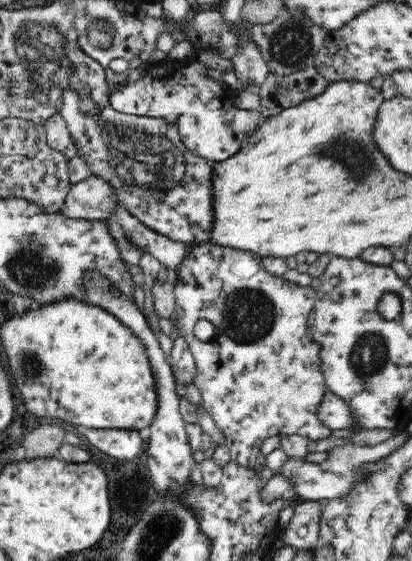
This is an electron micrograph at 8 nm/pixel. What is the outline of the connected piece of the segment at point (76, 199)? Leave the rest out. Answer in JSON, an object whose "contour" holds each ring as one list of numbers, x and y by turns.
{"contour":[[94,174,71,185,62,215,71,219,114,219,121,207,118,190]]}

